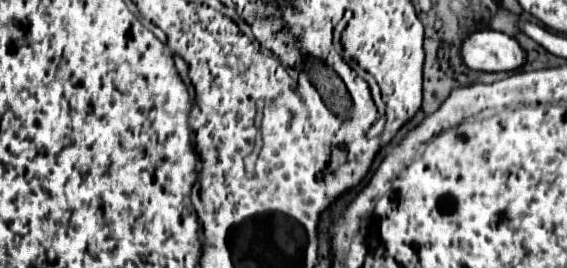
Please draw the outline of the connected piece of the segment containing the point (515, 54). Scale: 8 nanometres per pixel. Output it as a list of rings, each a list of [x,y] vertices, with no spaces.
[[[493,29],[475,31],[461,43],[461,61],[473,71],[513,71],[525,63],[519,43]]]

